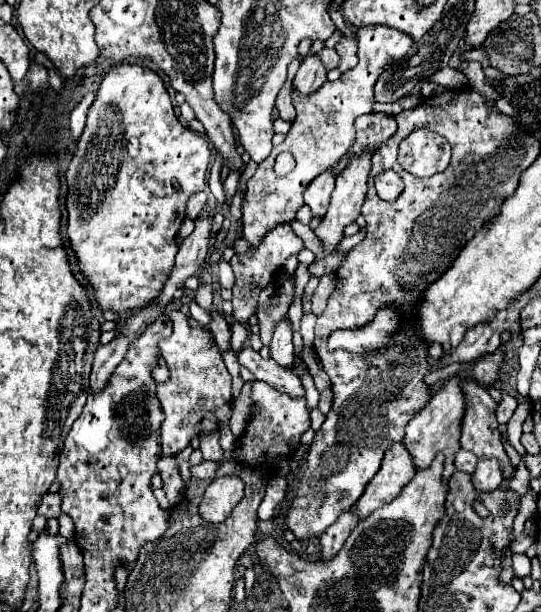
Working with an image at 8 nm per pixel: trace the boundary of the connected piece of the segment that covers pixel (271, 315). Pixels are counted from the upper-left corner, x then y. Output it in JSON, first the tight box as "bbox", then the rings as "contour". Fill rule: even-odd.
{"bbox":[256,269,294,347],"contour":[[[278,269],[274,273],[274,279],[262,289],[256,307],[260,339],[266,347],[272,341],[276,321],[286,317],[292,301],[294,301],[294,277],[286,273],[286,269]]]}

